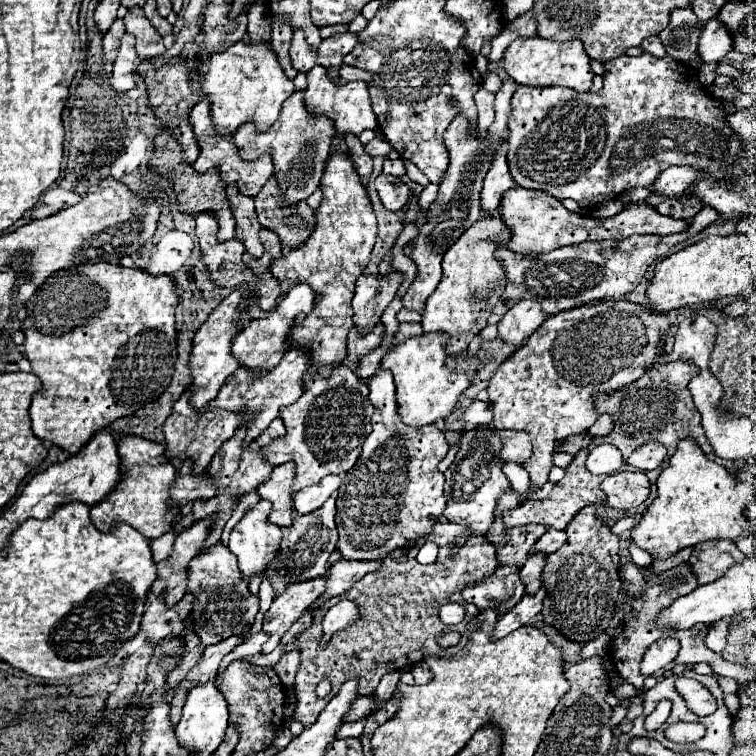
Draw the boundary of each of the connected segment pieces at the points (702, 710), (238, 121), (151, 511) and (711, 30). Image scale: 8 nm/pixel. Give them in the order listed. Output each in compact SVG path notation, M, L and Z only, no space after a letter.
M678 678L676 680L676 692L684 698L688 710L694 712L696 716L708 716L708 714L712 714L716 710L714 696L708 692L708 688L704 688L696 680Z
M236 42L210 58L208 72L200 80L200 90L210 102L210 118L216 134L234 136L246 122L252 122L260 132L268 130L276 122L282 102L294 92L294 84L282 72L270 44Z
M122 436L118 442L118 454L124 470L124 478L116 490L104 502L90 508L90 520L100 530L110 530L112 522L132 524L144 538L160 538L172 530L174 512L168 508L168 488L174 482L174 466L166 462L164 446L140 436Z
M718 18L708 20L700 34L698 42L698 54L702 62L720 62L724 56L732 50L732 36L728 30L724 30L724 24Z

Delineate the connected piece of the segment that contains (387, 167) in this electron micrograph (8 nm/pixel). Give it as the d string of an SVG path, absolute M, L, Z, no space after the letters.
M398 158L398 160L386 160L386 162L384 162L384 174L390 174L390 176L404 176L404 174L406 174L404 160L402 160L402 158Z

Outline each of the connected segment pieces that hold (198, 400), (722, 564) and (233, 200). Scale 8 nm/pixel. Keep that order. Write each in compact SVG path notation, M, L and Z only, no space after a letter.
M234 290L228 298L224 298L208 316L208 320L196 330L194 340L192 340L192 352L190 352L190 360L188 360L188 368L190 368L190 376L192 382L188 386L188 390L192 392L192 406L194 410L204 408L222 388L222 384L226 382L226 378L240 366L238 360L230 354L230 346L236 332L236 314L238 314L238 304L242 300L242 290Z
M708 540L694 548L688 564L698 578L698 584L718 580L730 566L742 562L746 556L732 540Z
M228 186L226 196L230 202L230 210L234 214L234 220L236 220L236 234L234 236L244 240L246 252L250 256L260 258L264 254L264 246L258 240L258 232L262 226L256 218L256 212L254 212L254 200L238 194L236 186Z

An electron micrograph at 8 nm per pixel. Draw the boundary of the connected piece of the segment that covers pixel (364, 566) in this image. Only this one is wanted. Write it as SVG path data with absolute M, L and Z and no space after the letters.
M338 560L328 572L326 572L326 590L322 592L322 596L316 598L316 602L308 608L314 616L316 610L322 608L324 602L328 602L334 596L344 594L354 582L358 582L364 574L378 570L382 564L382 560L374 560L374 562L358 562L358 560Z

